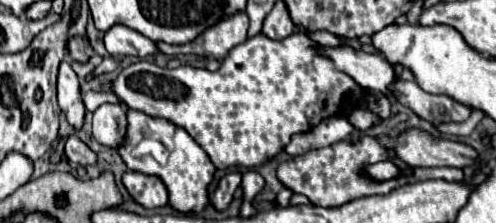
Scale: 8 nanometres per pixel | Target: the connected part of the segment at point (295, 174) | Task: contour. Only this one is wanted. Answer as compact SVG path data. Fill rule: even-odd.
M370 136L362 138L358 144L350 144L348 140L342 140L338 144L332 144L328 148L320 148L320 150L312 150L304 156L296 156L288 162L282 162L278 166L278 178L280 182L290 188L292 192L304 194L310 198L312 204L318 206L338 206L338 204L346 204L358 196L372 196L372 194L386 194L392 188L396 188L398 184L406 184L410 180L430 180L430 178L442 178L442 180L450 180L450 182L460 182L464 178L460 168L414 168L412 176L406 178L398 178L398 180L388 180L388 182L372 182L362 174L362 168L366 164L378 162L378 160L386 160L386 150Z

